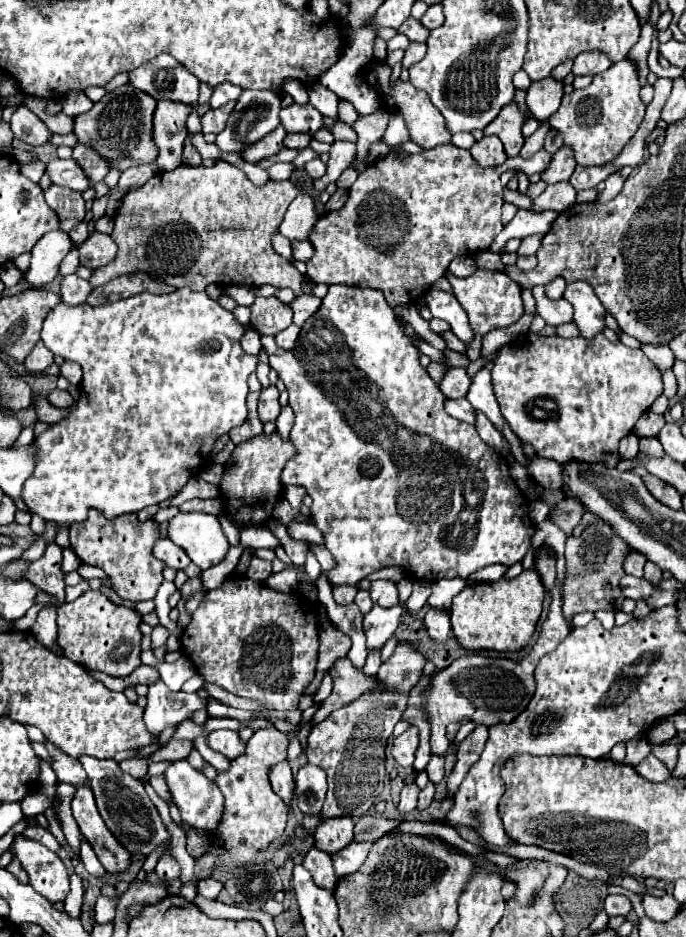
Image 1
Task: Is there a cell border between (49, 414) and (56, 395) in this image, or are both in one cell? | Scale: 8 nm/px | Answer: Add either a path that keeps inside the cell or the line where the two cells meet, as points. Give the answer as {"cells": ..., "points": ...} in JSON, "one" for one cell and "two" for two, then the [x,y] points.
{"cells":"two","points":[[46,397],[47,400],[49,400],[49,404],[51,404],[51,406],[55,406],[55,408],[60,408],[63,410],[72,406],[74,401]]}

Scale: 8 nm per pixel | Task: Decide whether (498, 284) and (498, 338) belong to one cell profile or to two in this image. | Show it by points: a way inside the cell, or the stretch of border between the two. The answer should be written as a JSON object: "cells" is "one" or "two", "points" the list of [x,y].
{"cells":"two","points":[[483,337],[487,332],[491,332],[491,330],[507,328],[507,326],[516,324],[525,313]]}

